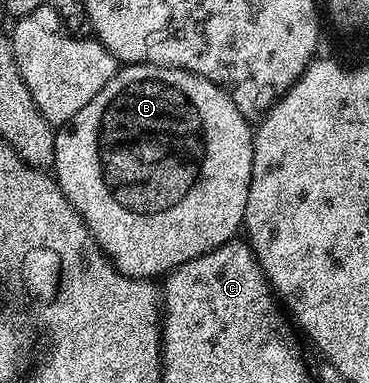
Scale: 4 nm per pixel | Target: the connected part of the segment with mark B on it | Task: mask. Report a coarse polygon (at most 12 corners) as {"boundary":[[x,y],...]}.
{"boundary":[[120,66],[53,174],[154,280],[240,234],[253,127],[213,81]]}

